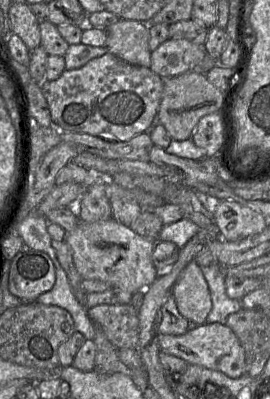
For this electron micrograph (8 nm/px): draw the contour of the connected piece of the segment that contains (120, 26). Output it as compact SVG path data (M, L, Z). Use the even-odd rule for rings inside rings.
M120 19L106 29L106 48L120 60L137 66L149 67L149 25L135 20Z

